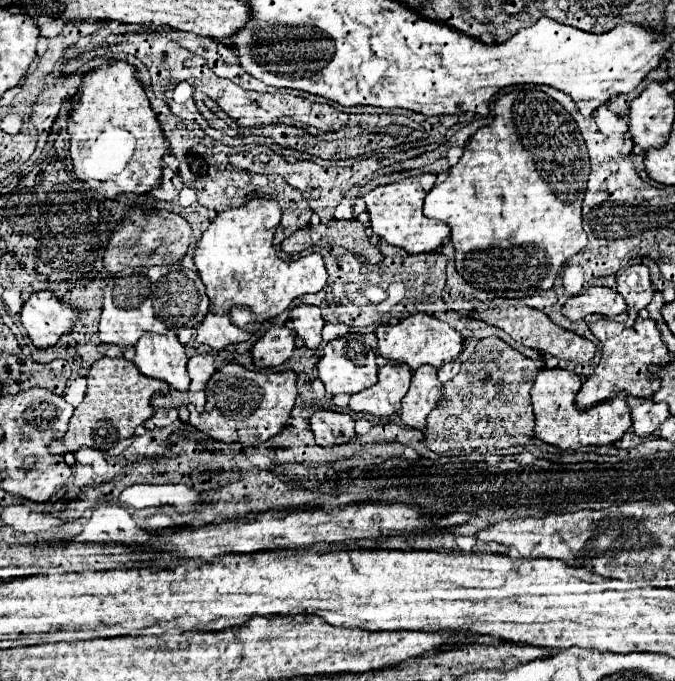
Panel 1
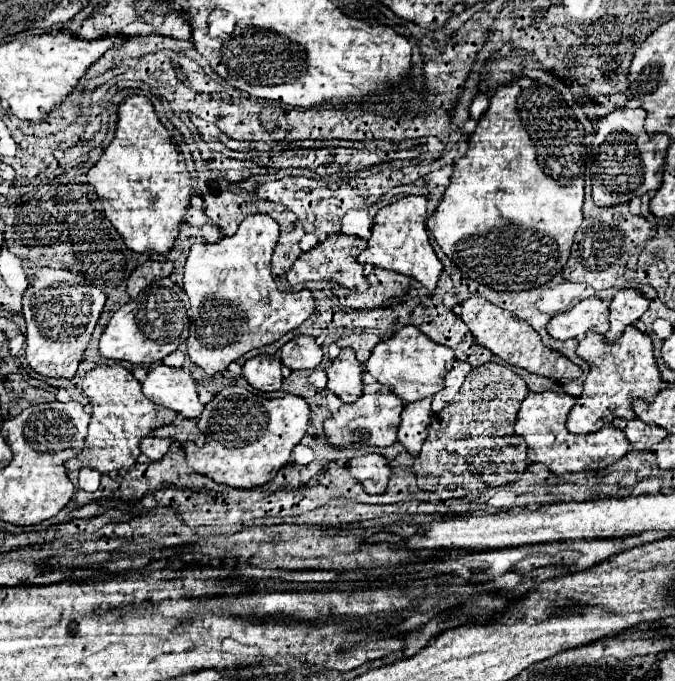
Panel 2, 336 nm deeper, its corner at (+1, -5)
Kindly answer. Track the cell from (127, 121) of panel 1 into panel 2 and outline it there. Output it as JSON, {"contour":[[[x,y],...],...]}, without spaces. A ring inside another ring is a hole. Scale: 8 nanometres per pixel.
{"contour":[[[132,95],[118,103],[116,107],[116,135],[112,143],[104,149],[102,157],[90,167],[88,171],[88,183],[96,189],[102,205],[104,215],[114,225],[114,229],[124,237],[124,243],[132,251],[156,251],[166,253],[172,249],[172,243],[178,237],[178,227],[184,221],[188,203],[190,203],[190,189],[192,179],[186,169],[186,163],[180,159],[180,153],[176,151],[176,145],[170,139],[170,133],[164,129],[164,125],[158,121],[152,103],[144,95]]]}

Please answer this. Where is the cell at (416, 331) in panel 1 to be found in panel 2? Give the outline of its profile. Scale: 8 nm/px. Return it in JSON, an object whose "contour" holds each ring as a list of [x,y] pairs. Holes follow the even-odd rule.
{"contour":[[[406,325],[388,341],[378,343],[372,349],[370,359],[366,361],[366,371],[390,391],[394,391],[400,399],[418,401],[438,393],[444,387],[444,377],[454,363],[454,351],[446,345],[438,345],[428,339],[418,327]]]}

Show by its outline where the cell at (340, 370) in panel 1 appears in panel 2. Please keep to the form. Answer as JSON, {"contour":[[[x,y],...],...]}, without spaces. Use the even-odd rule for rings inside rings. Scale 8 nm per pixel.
{"contour":[[[342,349],[326,369],[328,389],[344,403],[354,403],[362,395],[362,363],[352,349]]]}

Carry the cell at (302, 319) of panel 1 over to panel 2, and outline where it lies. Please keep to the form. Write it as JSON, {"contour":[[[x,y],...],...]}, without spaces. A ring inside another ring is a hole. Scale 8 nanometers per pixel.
{"contour":[[[298,335],[290,339],[282,351],[280,359],[290,369],[314,369],[322,361],[322,347],[310,335]]]}

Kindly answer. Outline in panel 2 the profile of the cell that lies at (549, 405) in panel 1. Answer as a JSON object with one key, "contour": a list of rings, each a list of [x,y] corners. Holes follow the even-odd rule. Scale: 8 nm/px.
{"contour":[[[542,391],[542,393],[528,393],[516,421],[516,433],[526,439],[528,445],[528,459],[544,463],[552,473],[568,473],[568,471],[598,471],[622,455],[630,451],[630,443],[626,443],[626,435],[614,425],[606,425],[600,431],[588,435],[574,435],[566,429],[568,411],[574,405],[574,397],[566,393]]]}

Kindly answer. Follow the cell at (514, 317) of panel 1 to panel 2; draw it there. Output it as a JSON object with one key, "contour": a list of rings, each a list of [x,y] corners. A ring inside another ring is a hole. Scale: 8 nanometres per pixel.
{"contour":[[[470,297],[460,307],[462,307],[460,319],[464,319],[464,323],[468,325],[476,343],[480,343],[482,347],[488,347],[494,355],[502,357],[506,363],[522,367],[522,369],[536,373],[536,375],[550,377],[554,381],[572,381],[572,379],[578,379],[582,375],[582,369],[576,363],[572,363],[562,353],[548,349],[542,343],[540,335],[526,321],[518,319],[510,311],[504,311],[504,309],[492,305],[486,299],[480,299],[480,297]]]}

